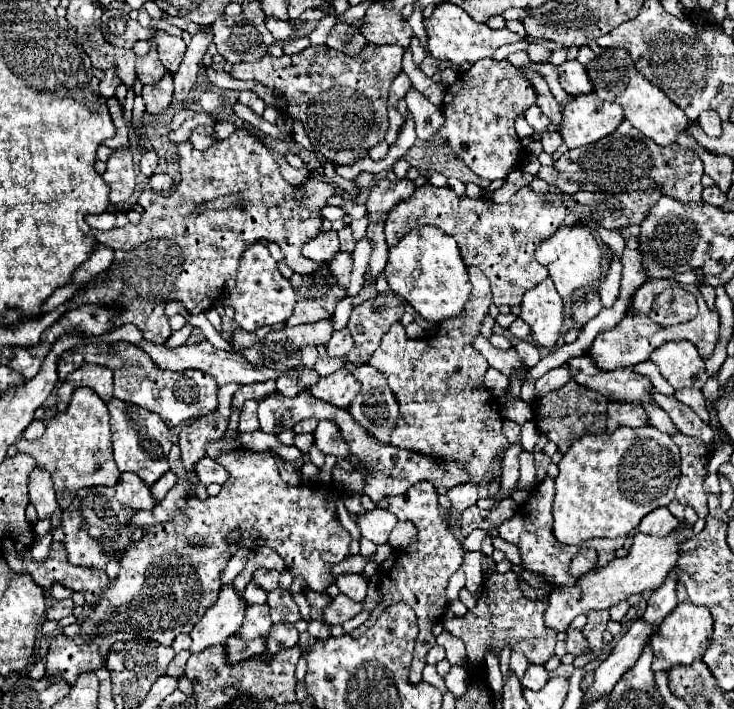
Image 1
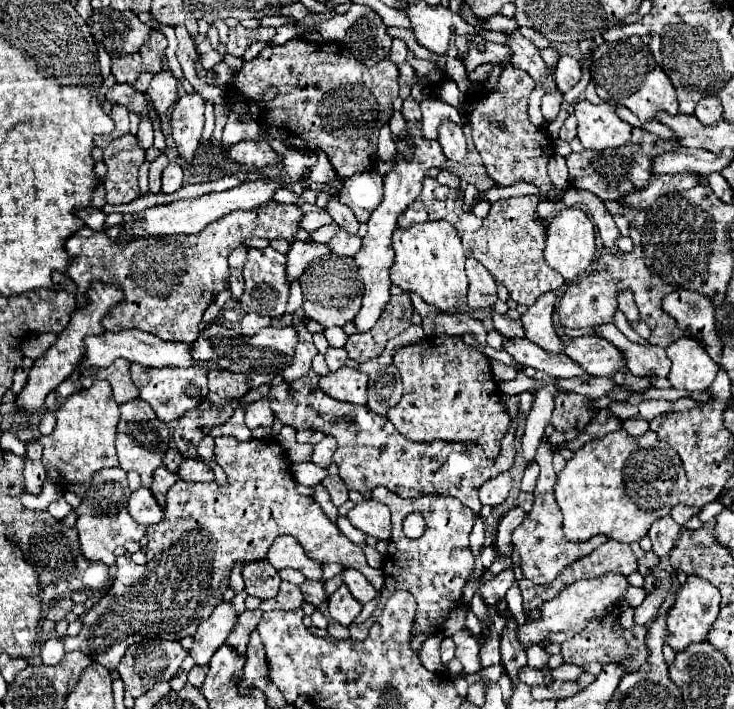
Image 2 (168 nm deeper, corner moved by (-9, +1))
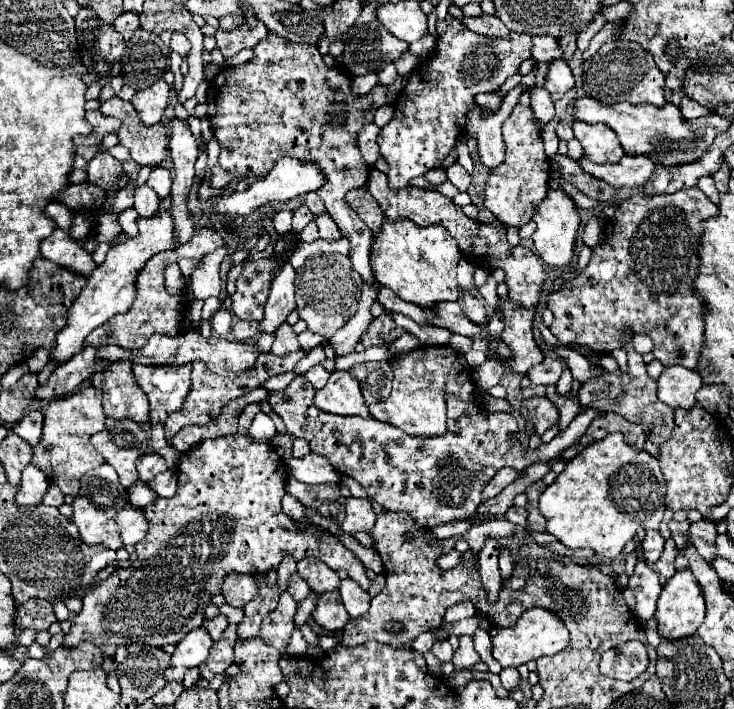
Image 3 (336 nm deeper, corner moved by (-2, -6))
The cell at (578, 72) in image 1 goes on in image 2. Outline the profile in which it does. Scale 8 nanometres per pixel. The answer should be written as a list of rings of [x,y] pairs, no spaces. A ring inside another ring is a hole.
[[[560,56],[558,66],[556,66],[556,72],[554,72],[556,88],[562,94],[566,94],[570,88],[574,88],[578,84],[580,78],[582,78],[582,70],[580,70],[578,60],[572,58],[572,56]]]

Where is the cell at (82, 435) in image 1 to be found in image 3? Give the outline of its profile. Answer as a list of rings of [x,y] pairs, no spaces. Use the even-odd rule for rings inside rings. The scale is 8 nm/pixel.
[[[83,387],[73,395],[51,399],[49,407],[45,409],[45,425],[41,441],[35,445],[33,465],[39,467],[45,477],[55,483],[65,495],[77,495],[79,479],[105,463],[105,459],[93,449],[91,435],[103,431],[105,427],[105,413],[101,403],[101,391],[95,387]]]

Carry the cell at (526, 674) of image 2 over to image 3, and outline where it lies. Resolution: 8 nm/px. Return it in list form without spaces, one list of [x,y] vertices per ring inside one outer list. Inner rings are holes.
[[[503,669],[501,673],[499,673],[499,677],[501,677],[501,685],[503,685],[503,689],[507,689],[507,691],[513,691],[519,683],[521,683],[521,677],[519,677],[519,671],[517,669]]]

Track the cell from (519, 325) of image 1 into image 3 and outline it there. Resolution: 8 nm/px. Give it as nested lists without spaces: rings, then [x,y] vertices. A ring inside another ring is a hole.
[[[461,291],[459,293],[459,301],[457,301],[463,309],[463,313],[473,321],[473,323],[479,323],[479,325],[487,325],[487,311],[483,307],[483,303],[479,299],[475,299],[473,295]]]

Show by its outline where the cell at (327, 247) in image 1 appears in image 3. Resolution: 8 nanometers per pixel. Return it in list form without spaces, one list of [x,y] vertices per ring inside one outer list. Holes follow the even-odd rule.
[[[285,263],[271,283],[271,293],[265,305],[265,319],[261,321],[261,331],[273,333],[279,325],[285,323],[287,315],[295,309],[293,279],[295,269],[291,267],[291,263]]]

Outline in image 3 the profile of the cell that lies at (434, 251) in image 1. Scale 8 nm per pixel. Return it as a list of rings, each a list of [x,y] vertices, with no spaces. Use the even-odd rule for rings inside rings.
[[[409,219],[385,221],[371,245],[371,267],[379,285],[395,291],[403,301],[431,309],[445,301],[459,299],[457,263],[461,253],[455,239],[441,225],[417,227]]]

